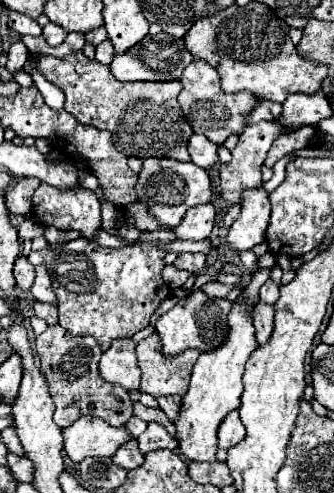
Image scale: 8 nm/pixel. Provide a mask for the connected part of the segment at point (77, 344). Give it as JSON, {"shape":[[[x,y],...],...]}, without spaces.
{"shape":[[[60,324],[48,326],[34,342],[36,352],[42,360],[42,374],[50,386],[50,396],[56,404],[54,422],[60,428],[74,424],[80,416],[98,416],[112,426],[124,426],[132,416],[132,400],[124,388],[102,380],[98,372],[98,362],[102,356],[100,344],[94,342],[94,336],[74,336],[66,332]]]}

